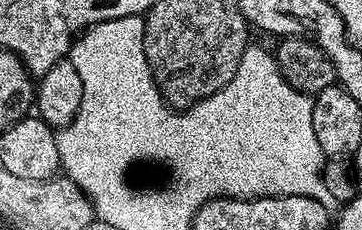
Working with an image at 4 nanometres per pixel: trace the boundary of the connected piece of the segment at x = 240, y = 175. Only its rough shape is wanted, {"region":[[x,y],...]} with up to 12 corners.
{"region":[[140,16],[100,21],[57,133],[99,209],[334,204],[313,97],[256,43],[165,104]]}

